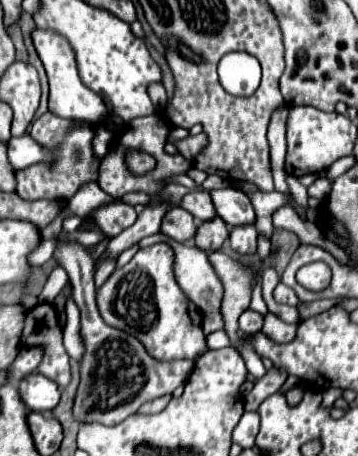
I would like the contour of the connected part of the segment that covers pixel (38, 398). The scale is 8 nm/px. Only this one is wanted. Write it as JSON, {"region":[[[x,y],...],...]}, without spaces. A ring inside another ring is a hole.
{"region":[[[37,372],[25,376],[19,384],[19,394],[25,406],[33,412],[49,412],[59,404],[61,392],[53,380],[47,376],[37,376]]]}

